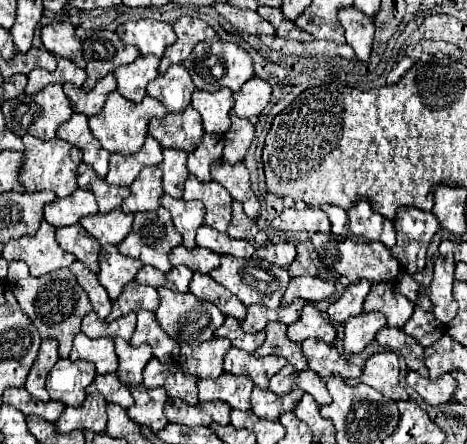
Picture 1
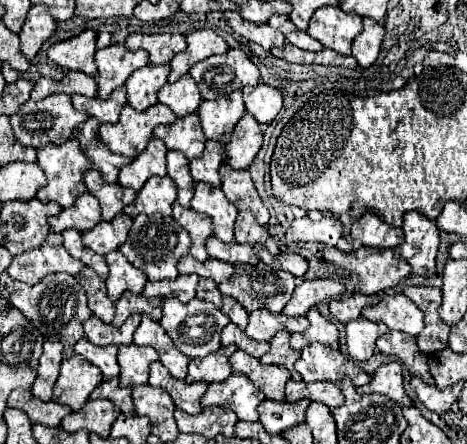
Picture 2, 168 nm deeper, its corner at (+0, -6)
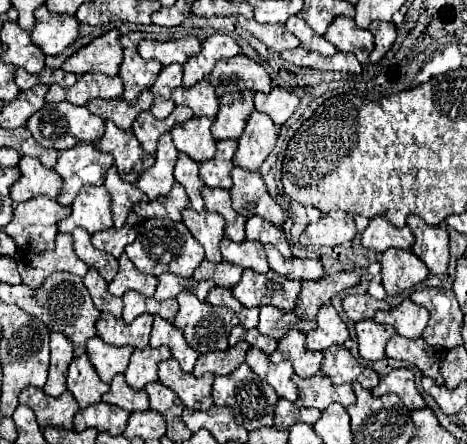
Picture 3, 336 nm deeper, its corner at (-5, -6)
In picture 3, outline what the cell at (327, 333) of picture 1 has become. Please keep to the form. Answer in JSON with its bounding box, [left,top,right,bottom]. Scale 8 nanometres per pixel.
[305,304,349,352]

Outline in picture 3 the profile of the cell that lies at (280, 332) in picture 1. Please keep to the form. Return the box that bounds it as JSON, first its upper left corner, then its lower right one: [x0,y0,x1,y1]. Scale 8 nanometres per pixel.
[269,330,323,378]

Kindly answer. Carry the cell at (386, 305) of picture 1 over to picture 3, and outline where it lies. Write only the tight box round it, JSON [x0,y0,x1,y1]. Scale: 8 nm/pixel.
[375,298,429,340]

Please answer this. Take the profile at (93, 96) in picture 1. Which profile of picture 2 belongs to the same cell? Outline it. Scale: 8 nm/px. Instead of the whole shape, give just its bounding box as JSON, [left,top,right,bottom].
[72,88,128,124]

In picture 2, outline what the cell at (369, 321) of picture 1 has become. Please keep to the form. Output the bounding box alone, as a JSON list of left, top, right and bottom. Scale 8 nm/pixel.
[346,318,388,362]

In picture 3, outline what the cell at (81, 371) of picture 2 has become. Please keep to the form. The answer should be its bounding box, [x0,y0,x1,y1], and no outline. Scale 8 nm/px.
[67,356,109,408]

